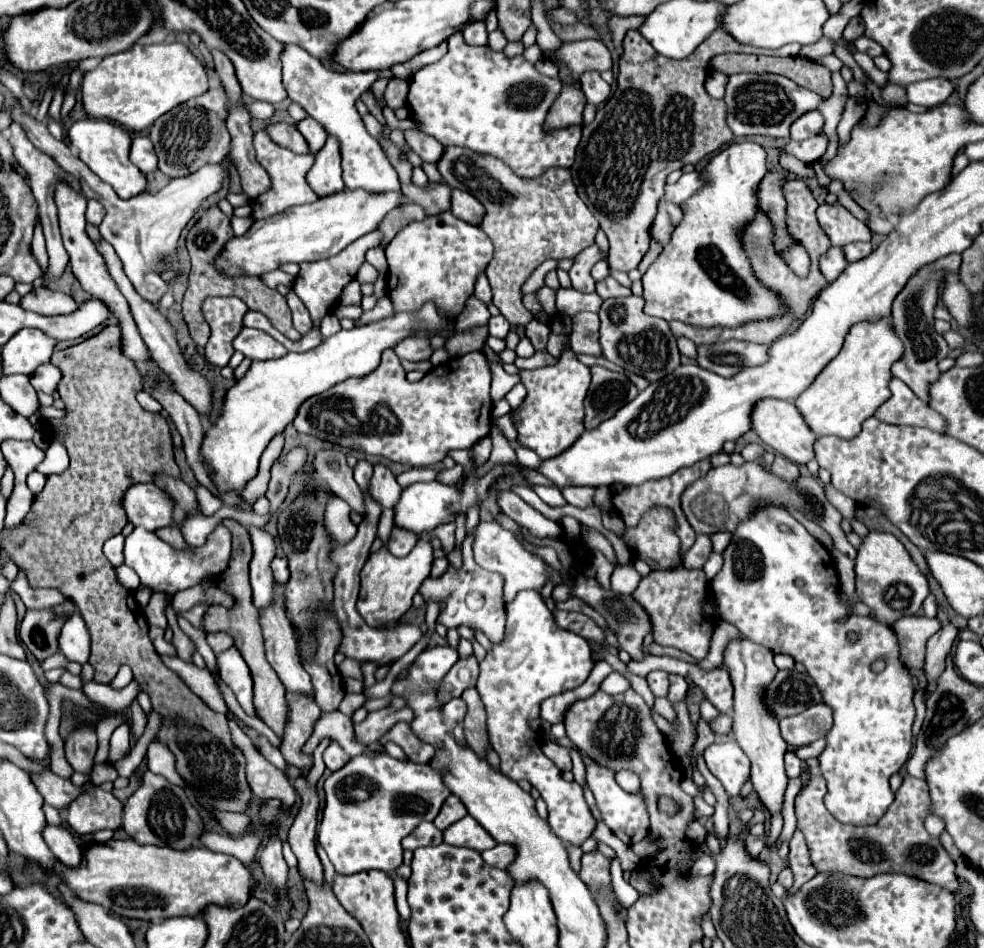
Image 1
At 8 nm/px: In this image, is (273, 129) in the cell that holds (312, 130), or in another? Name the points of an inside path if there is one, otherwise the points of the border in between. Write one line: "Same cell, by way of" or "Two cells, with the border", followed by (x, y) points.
Two cells, with the border (295, 124), (295, 126), (298, 128), (298, 131), (300, 131), (300, 133), (304, 136), (304, 139), (306, 139), (306, 141), (308, 142), (310, 154)

